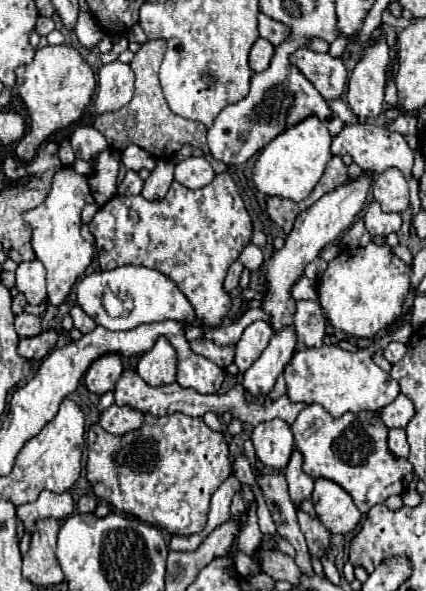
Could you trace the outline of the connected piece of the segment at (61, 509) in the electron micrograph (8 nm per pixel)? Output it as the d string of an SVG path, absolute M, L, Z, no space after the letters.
M44 490L44 492L38 496L38 500L16 508L16 514L18 514L18 518L22 518L26 532L32 532L36 520L40 520L40 518L66 520L72 512L74 512L72 494L70 494L70 492L54 494L54 492L50 492L50 490Z

